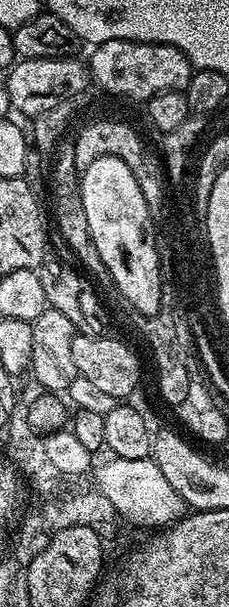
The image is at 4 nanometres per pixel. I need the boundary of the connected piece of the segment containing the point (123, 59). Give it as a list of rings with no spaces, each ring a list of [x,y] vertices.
[[[106,40],[95,47],[90,61],[90,78],[108,94],[117,94],[120,98],[133,98],[140,104],[147,103],[156,94],[168,91],[187,91],[194,73],[190,59],[177,46],[150,44],[149,42],[131,42],[130,40]]]

